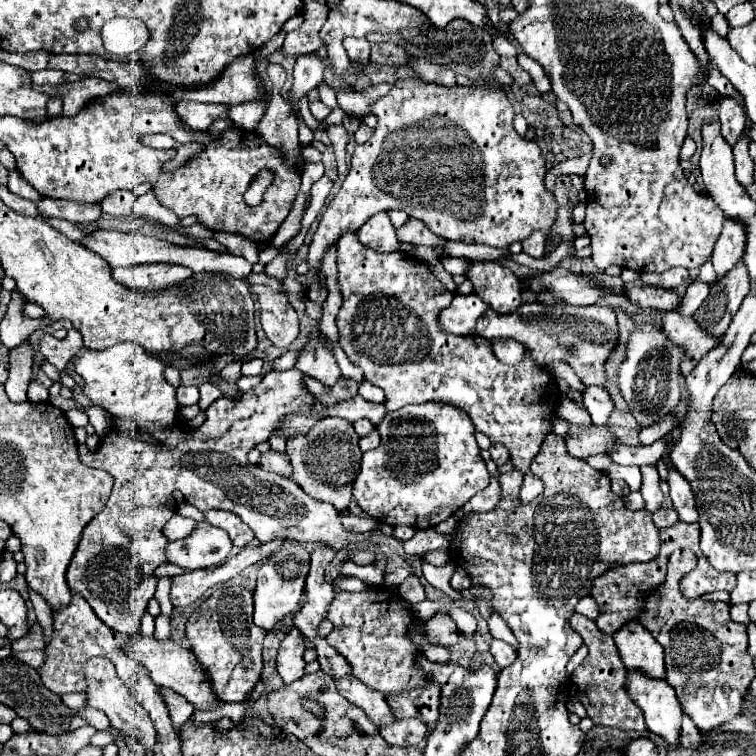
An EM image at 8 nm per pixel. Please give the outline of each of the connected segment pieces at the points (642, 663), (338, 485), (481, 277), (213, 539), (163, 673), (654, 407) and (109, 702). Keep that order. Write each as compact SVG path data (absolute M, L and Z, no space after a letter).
M631 621L613 633L615 645L627 671L639 671L653 679L665 679L665 663L661 645L653 635L639 623Z
M345 421L335 423L333 431L335 431L335 437L295 437L295 439L289 439L287 441L287 455L289 455L291 465L293 465L293 479L297 481L297 485L307 495L311 495L317 501L333 503L333 507L337 511L345 511L351 503L351 497L353 497L351 495L351 485L353 485L353 481L359 473L359 463L361 463L361 449L357 445L359 435L355 433L353 425L345 423Z
M471 261L465 277L479 295L497 313L511 313L521 305L521 283L517 275L497 261Z
M203 521L185 539L167 543L165 555L167 563L173 563L177 567L205 569L225 563L231 549L233 543L229 535L223 529L217 529Z
M137 633L129 637L129 641L125 643L125 651L149 669L155 685L175 689L177 693L187 697L187 701L191 701L197 709L203 709L203 711L213 709L217 705L217 699L211 691L211 683L207 683L207 675L203 667L199 667L199 663L195 661L195 655L189 649L177 645L173 639L159 643L155 637L143 637L141 633Z
M639 323L637 331L631 333L631 341L627 345L627 361L619 367L619 387L623 397L641 427L653 425L677 405L679 391L679 361L683 357L683 349L675 347L659 325Z
M95 657L95 659L89 659L85 663L83 673L85 673L87 685L89 685L89 689L87 689L87 703L89 703L89 707L95 707L95 709L105 711L105 715L111 719L111 727L115 727L115 729L119 729L123 733L133 735L143 747L151 749L153 743L157 741L155 727L153 727L147 711L143 711L143 707L139 707L135 703L135 699L129 695L127 685L121 683L121 679L115 673L115 667L107 659Z

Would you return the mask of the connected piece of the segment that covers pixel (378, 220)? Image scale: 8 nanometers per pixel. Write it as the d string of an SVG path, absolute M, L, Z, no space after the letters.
M379 213L373 215L359 231L357 231L357 239L375 251L381 253L393 253L399 251L399 239L395 235L395 227L389 221L387 213Z

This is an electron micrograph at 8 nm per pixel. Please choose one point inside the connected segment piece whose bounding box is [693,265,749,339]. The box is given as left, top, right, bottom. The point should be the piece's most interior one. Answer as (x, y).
(715, 314)

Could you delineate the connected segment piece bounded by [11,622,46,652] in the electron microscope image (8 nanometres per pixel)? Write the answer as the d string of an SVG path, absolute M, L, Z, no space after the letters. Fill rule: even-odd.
M35 622L31 627L31 631L23 638L13 641L11 644L14 652L20 652L24 650L44 649L45 641L43 637L43 631L39 623Z

